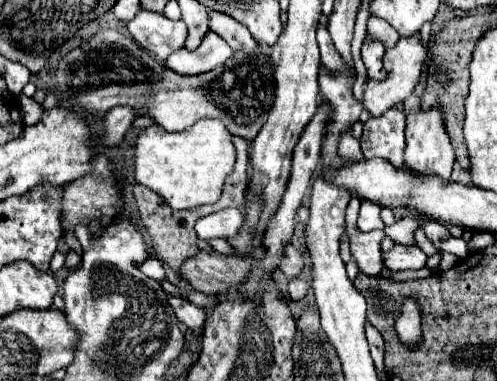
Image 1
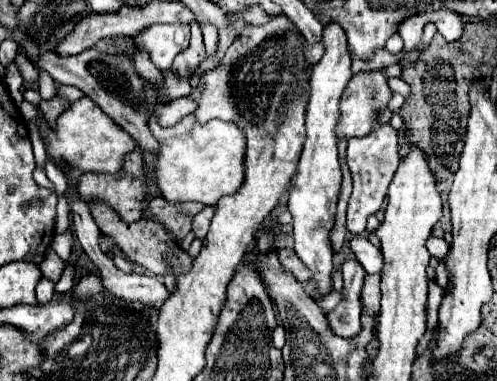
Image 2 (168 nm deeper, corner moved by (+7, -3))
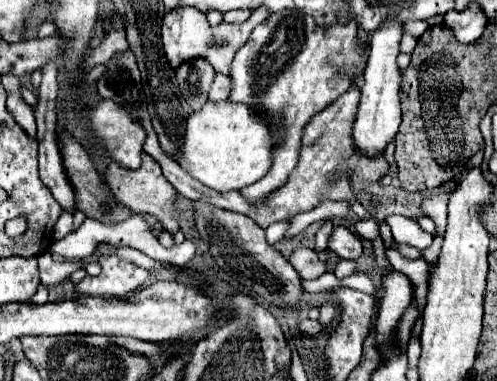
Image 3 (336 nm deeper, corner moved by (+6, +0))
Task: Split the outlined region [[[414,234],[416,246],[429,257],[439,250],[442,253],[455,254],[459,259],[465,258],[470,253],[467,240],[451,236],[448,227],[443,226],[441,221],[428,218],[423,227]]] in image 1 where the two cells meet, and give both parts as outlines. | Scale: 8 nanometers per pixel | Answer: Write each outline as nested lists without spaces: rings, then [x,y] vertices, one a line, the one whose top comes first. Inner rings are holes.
[[[428,218],[423,224],[423,229],[428,240],[438,251],[455,254],[459,259],[465,258],[470,253],[467,240],[451,236],[450,232],[448,232],[448,227],[443,226],[441,221]]]
[[[423,227],[416,230],[414,234],[416,246],[418,246],[420,250],[424,252],[424,254],[430,257],[438,252],[438,249],[434,247],[430,240],[428,240],[428,237],[426,237]]]

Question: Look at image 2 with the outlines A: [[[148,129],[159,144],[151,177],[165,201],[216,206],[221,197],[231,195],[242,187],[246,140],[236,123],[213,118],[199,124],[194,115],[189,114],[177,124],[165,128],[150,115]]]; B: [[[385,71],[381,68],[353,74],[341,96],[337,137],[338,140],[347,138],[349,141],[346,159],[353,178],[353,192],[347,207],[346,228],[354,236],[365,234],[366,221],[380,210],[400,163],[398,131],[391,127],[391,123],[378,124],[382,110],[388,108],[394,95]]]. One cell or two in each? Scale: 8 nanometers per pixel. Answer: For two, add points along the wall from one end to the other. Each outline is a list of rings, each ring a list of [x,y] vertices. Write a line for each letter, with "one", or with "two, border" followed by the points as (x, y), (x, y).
A: one
B: two, border (378, 125), (362, 136), (347, 138)

